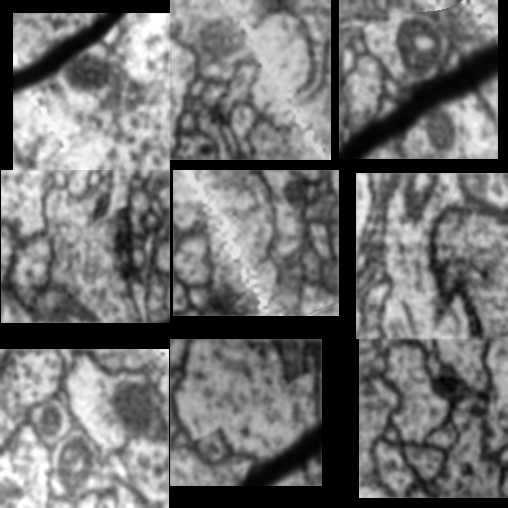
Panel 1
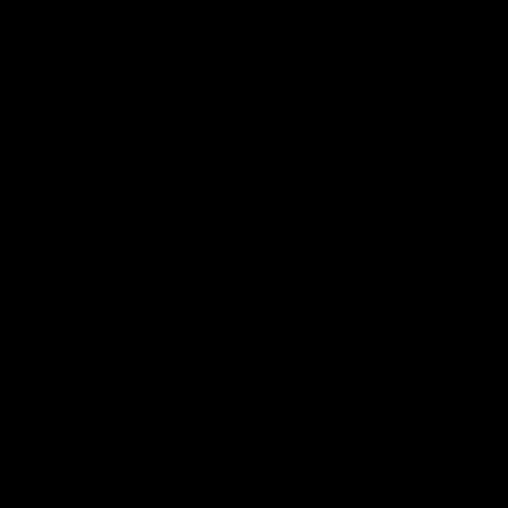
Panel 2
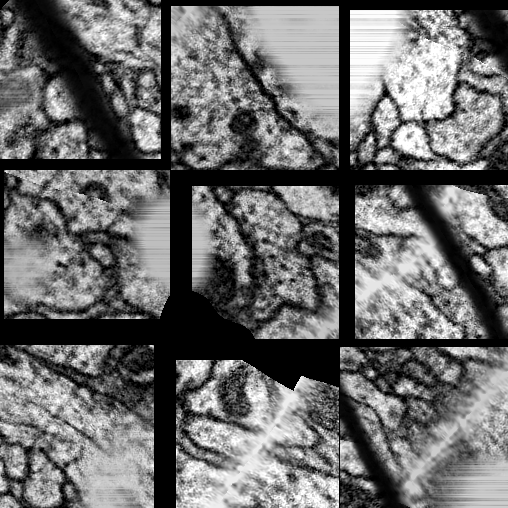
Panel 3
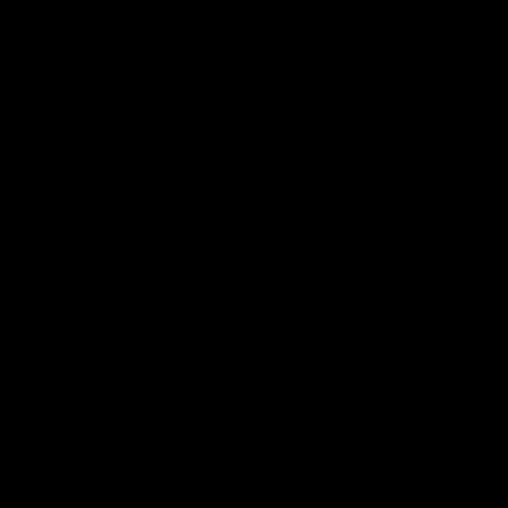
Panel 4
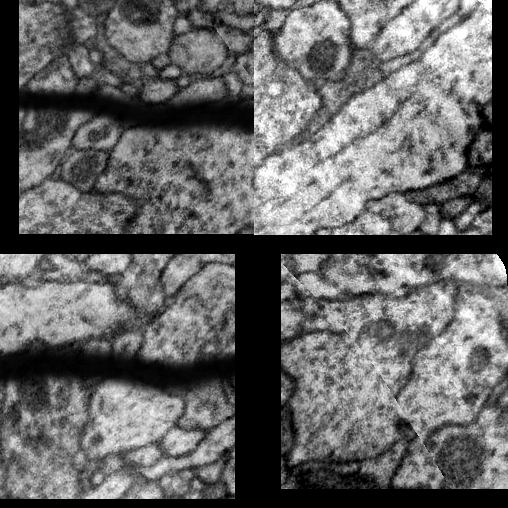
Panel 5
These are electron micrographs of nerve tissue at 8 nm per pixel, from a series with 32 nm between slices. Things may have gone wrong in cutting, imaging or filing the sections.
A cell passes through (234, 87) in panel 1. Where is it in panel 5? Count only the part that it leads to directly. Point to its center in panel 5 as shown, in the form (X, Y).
(143, 456)

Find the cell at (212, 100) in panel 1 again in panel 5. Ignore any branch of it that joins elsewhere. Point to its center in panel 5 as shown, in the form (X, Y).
(172, 483)

